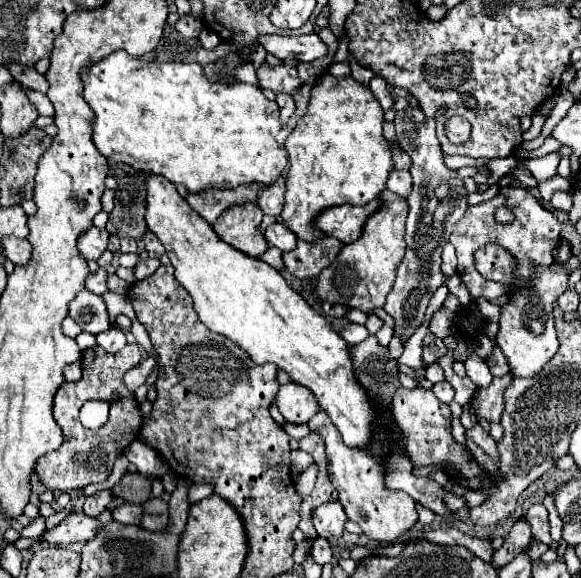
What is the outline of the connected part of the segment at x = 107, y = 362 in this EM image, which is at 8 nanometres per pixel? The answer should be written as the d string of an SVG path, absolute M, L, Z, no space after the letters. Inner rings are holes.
M129 342L123 350L111 354L101 350L99 346L87 348L81 358L83 376L79 382L65 382L57 394L53 404L53 418L63 430L63 446L45 454L37 462L37 474L41 478L41 484L45 484L49 490L81 490L89 484L103 482L111 470L115 460L125 452L125 448L137 438L141 426L143 426L143 412L139 408L139 402L135 400L135 394L125 388L123 374L137 366L141 362L141 348L135 342ZM119 392L123 398L119 402L111 402L113 394ZM87 400L107 400L111 402L109 420L99 430L89 430L79 420L79 410L83 402Z

